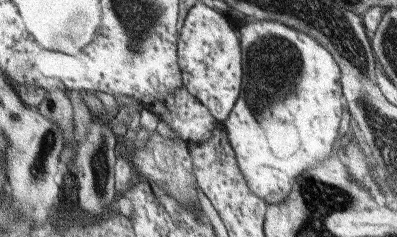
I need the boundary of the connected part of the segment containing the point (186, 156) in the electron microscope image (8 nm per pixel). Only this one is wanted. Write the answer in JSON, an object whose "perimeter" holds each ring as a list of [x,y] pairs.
{"perimeter":[[[151,132],[147,144],[141,149],[136,149],[135,157],[132,159],[142,177],[156,183],[174,197],[181,205],[186,205],[193,212],[201,211],[197,189],[199,189],[197,178],[194,174],[192,155],[188,143],[181,138],[164,138],[159,132]]]}

